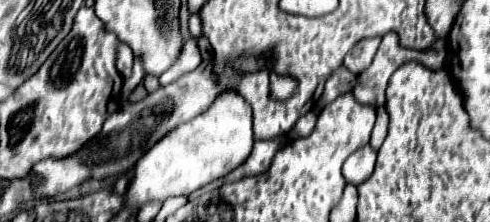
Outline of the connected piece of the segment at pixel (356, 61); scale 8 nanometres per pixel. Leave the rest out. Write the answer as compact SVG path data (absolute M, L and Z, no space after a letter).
M379 37L359 41L359 43L347 53L347 57L345 57L345 67L351 69L353 73L361 73L361 71L365 71L365 69L371 65L371 61L373 61L379 43L381 43Z

